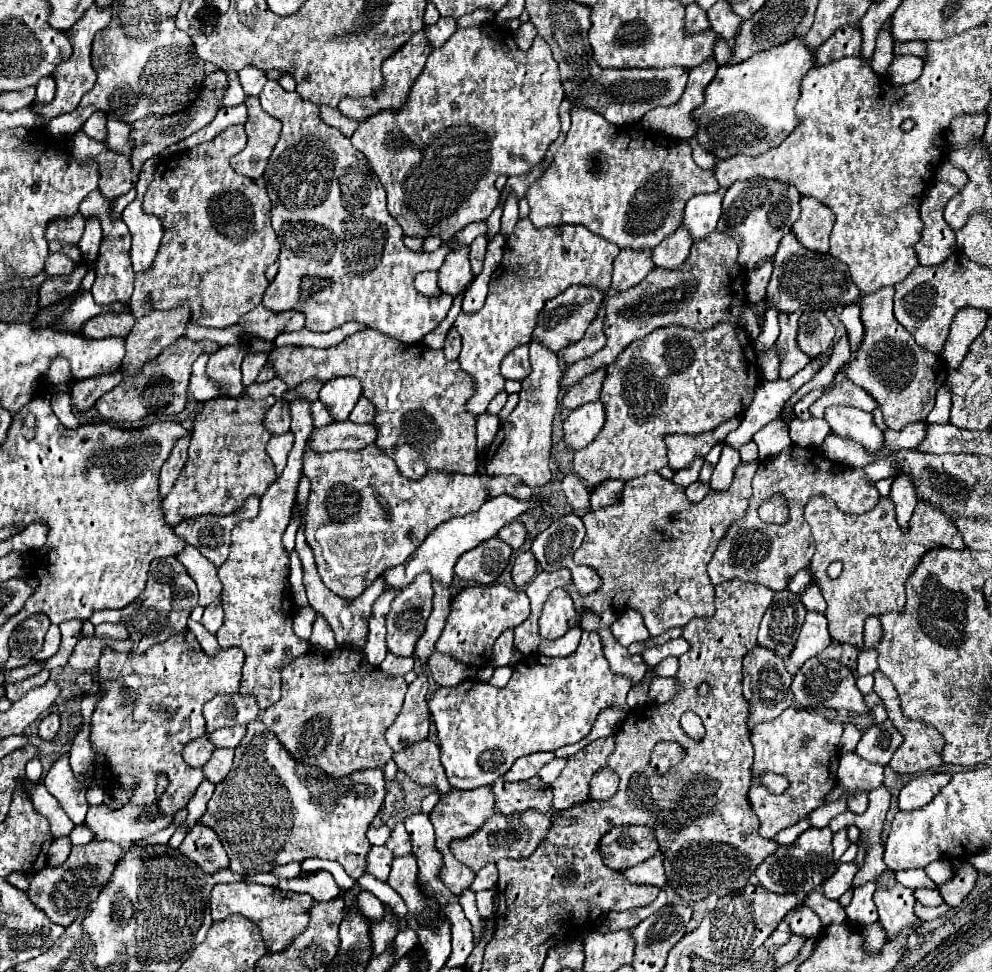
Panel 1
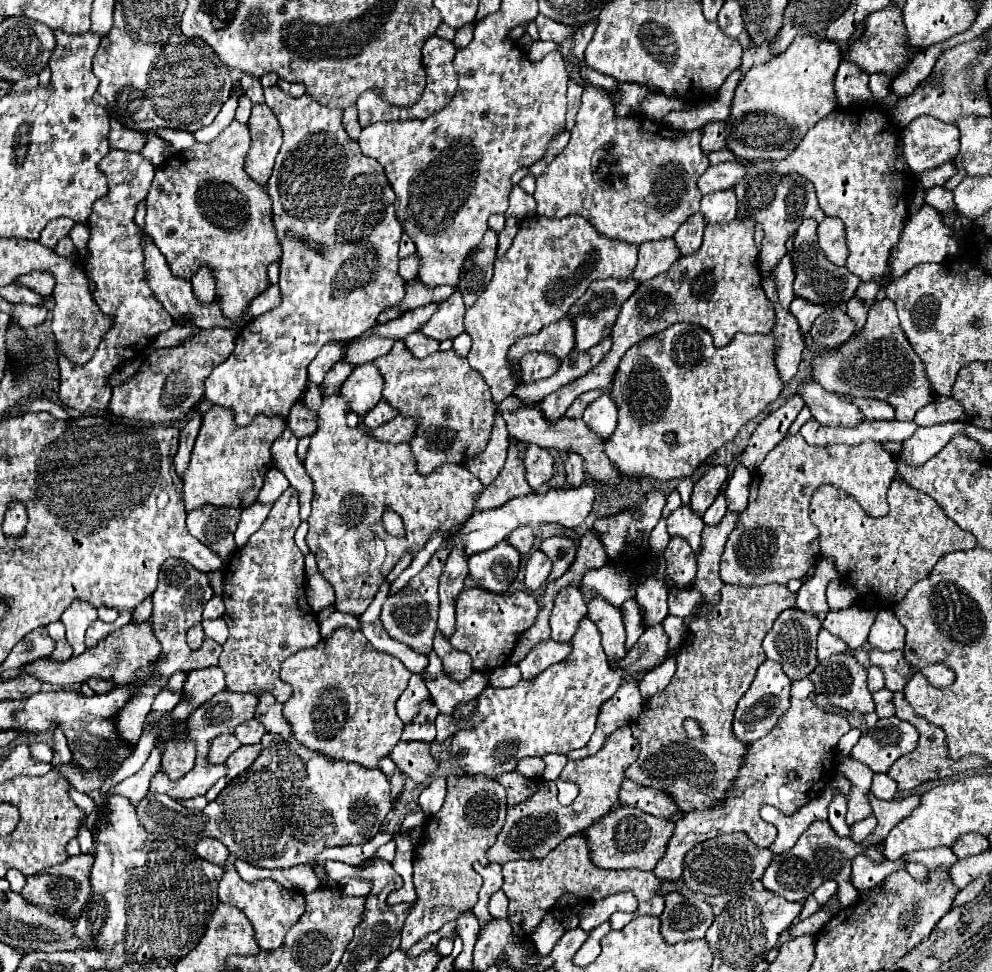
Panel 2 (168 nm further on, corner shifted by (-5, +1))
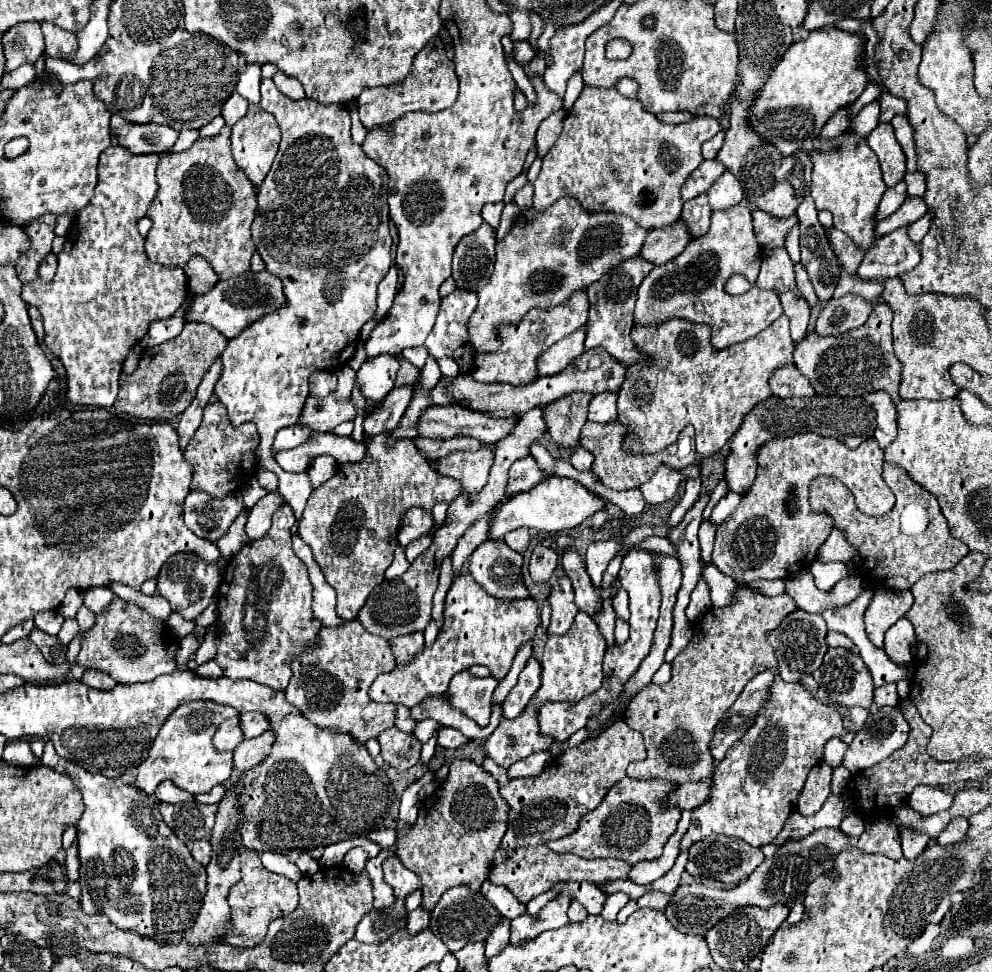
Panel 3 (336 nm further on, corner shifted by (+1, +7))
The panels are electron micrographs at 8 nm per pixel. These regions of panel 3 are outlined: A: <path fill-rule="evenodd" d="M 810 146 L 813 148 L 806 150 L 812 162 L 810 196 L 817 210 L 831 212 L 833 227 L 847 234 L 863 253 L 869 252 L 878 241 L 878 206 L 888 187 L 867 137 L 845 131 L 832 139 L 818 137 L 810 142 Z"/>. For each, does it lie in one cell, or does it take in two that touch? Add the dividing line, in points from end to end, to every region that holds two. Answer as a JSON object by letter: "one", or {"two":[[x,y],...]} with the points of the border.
{"A":"one"}

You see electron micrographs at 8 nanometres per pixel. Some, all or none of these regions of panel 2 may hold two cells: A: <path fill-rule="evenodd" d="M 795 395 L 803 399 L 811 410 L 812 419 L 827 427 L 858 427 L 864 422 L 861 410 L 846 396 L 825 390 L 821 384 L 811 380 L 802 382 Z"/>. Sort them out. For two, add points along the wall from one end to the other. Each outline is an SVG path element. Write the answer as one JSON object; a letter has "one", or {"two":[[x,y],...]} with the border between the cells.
{"A":"one"}

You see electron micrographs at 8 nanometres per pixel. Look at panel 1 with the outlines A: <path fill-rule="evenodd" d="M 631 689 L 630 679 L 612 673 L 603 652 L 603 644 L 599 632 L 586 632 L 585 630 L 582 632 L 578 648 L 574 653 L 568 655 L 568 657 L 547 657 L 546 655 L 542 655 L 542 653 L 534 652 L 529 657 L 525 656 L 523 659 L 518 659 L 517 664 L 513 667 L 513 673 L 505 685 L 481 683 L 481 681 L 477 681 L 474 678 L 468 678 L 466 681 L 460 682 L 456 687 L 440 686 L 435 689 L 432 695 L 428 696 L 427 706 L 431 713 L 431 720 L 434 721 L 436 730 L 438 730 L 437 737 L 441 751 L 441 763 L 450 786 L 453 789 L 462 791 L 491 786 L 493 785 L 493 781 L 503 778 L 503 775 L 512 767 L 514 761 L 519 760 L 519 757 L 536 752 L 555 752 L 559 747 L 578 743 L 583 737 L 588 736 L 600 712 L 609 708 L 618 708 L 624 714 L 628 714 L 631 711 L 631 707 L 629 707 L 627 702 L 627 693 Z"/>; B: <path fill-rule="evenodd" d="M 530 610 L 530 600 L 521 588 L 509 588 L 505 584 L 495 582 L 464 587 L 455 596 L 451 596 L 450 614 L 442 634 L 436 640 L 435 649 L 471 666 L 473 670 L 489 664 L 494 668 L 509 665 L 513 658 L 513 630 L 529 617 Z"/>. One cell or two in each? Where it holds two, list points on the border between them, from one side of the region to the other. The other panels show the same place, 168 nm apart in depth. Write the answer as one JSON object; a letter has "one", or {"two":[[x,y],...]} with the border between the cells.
{"A":"one","B":{"two":[[512,630],[506,629],[493,642],[491,663]]}}

